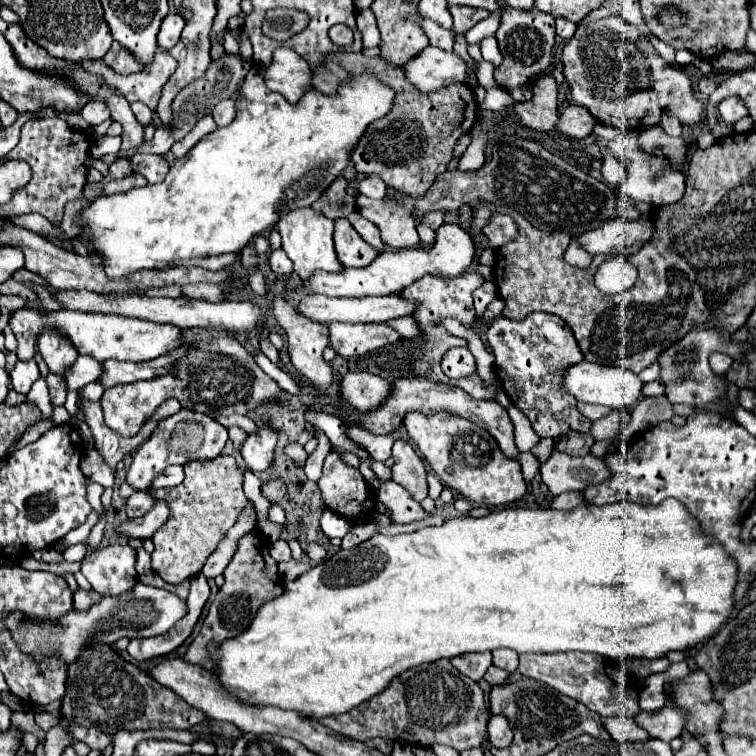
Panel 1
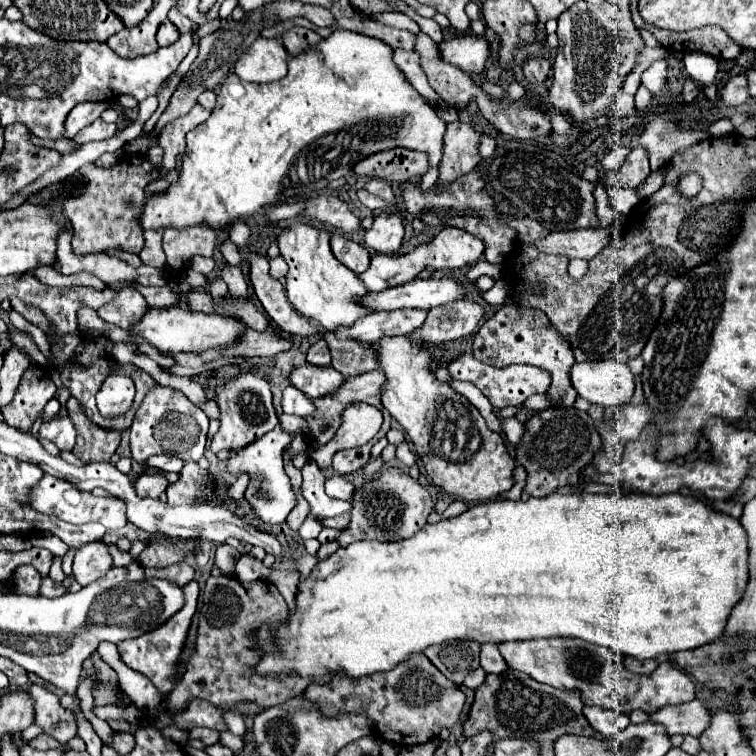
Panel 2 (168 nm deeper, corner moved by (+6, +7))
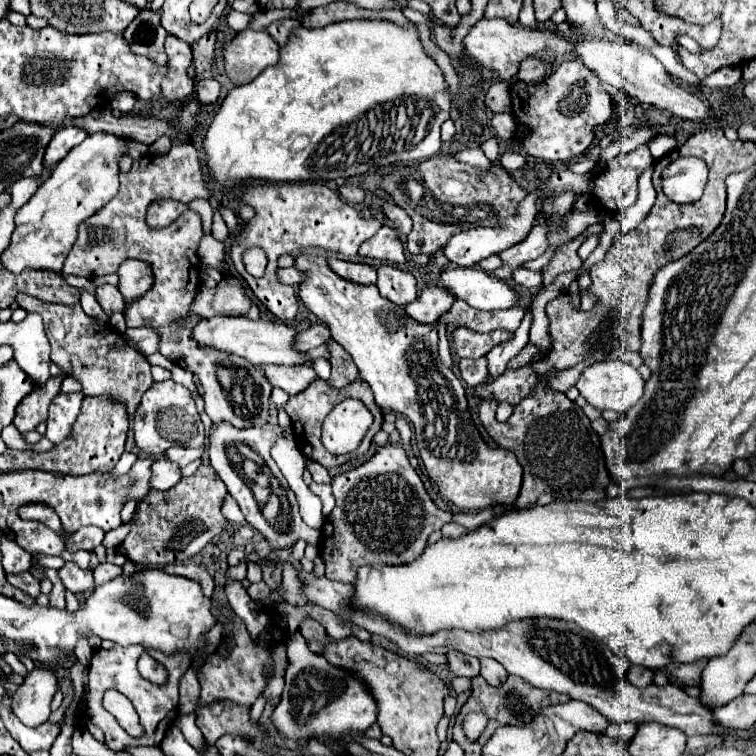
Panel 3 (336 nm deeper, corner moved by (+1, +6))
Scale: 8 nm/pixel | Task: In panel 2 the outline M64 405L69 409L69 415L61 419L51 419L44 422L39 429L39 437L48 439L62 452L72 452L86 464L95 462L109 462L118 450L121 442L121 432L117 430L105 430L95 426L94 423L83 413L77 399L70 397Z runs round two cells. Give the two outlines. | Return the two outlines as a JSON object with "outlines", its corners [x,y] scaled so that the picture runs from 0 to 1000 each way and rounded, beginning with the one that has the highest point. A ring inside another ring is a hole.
{"outlines":[[[[93,525],[85,536],[91,541],[93,554],[102,571],[95,599],[114,614],[144,611],[156,595],[161,573],[126,563],[110,546],[102,528],[97,525]]],[[[91,549],[81,554],[67,554],[53,565],[52,578],[73,586],[82,598],[95,598],[102,571]]]]}

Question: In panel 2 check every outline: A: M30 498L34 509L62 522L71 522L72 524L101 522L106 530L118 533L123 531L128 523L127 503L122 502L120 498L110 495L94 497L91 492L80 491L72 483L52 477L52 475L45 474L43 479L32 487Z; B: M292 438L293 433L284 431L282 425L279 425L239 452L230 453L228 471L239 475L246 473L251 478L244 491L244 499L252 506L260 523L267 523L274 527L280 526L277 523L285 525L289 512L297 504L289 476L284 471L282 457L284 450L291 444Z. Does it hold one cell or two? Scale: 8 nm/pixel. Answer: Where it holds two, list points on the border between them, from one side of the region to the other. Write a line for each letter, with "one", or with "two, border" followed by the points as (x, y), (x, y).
A: one
B: one

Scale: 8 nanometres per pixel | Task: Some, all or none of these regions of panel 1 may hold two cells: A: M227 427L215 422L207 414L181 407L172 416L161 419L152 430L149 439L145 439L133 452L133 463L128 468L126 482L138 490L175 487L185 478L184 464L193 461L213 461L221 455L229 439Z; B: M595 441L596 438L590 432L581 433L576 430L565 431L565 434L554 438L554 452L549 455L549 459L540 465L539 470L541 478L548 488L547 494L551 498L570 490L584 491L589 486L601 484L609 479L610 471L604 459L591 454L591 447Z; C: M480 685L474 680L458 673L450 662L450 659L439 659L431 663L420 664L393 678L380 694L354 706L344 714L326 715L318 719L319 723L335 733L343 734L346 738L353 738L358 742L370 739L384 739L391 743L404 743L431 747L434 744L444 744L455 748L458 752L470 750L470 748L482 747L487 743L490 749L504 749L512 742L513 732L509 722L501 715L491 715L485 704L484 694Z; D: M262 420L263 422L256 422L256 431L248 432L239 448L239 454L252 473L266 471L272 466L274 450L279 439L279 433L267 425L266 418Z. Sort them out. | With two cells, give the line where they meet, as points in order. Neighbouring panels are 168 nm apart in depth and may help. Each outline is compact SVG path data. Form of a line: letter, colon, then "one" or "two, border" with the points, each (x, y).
A: two, border (183, 467), (179, 464), (167, 465), (150, 481), (151, 486)
B: two, border (554, 452), (564, 452), (572, 456), (590, 454)
C: two, border (492, 715), (488, 719), (486, 726), (486, 742)
D: one

